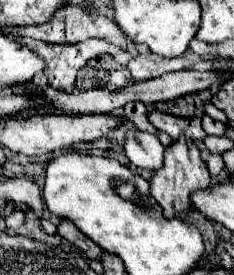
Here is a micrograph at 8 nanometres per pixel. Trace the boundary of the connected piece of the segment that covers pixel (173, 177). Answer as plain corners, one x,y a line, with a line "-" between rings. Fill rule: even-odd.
180,136
176,142
172,142
166,150
164,150
164,164
160,170
152,172
150,178
150,192
152,198
162,206
164,216
172,218
178,216
180,212
190,208
190,194
194,190
206,188
210,186
210,172
206,168
206,162
202,160
200,148
196,146
194,140

